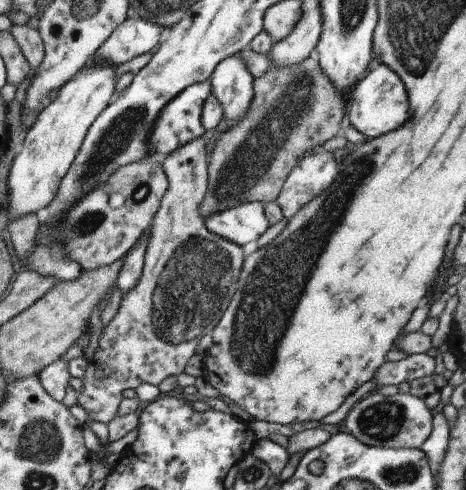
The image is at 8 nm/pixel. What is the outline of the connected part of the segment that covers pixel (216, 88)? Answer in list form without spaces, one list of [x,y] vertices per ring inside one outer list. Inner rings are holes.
[[[239,52],[223,58],[208,79],[211,95],[223,108],[223,120],[233,124],[243,118],[252,100],[253,75],[249,73]]]

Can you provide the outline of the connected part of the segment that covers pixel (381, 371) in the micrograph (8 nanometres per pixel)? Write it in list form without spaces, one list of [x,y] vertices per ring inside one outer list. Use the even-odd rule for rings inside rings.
[[[425,353],[409,354],[397,362],[387,362],[381,364],[375,374],[373,382],[376,387],[386,385],[398,385],[402,382],[411,383],[411,380],[428,376],[434,372],[435,358]]]

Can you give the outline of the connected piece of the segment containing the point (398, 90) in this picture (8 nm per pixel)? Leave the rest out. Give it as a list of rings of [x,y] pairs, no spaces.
[[[382,63],[372,66],[356,84],[352,92],[349,93],[344,110],[344,124],[355,128],[365,139],[376,138],[381,134],[391,132],[391,130],[397,130],[409,118],[405,88],[397,74]]]

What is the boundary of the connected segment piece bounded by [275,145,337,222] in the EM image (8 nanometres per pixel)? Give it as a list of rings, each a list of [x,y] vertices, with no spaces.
[[[320,145],[295,162],[275,198],[283,220],[289,221],[303,204],[307,204],[325,188],[329,188],[331,180],[337,174],[333,155],[331,152],[325,152]]]

